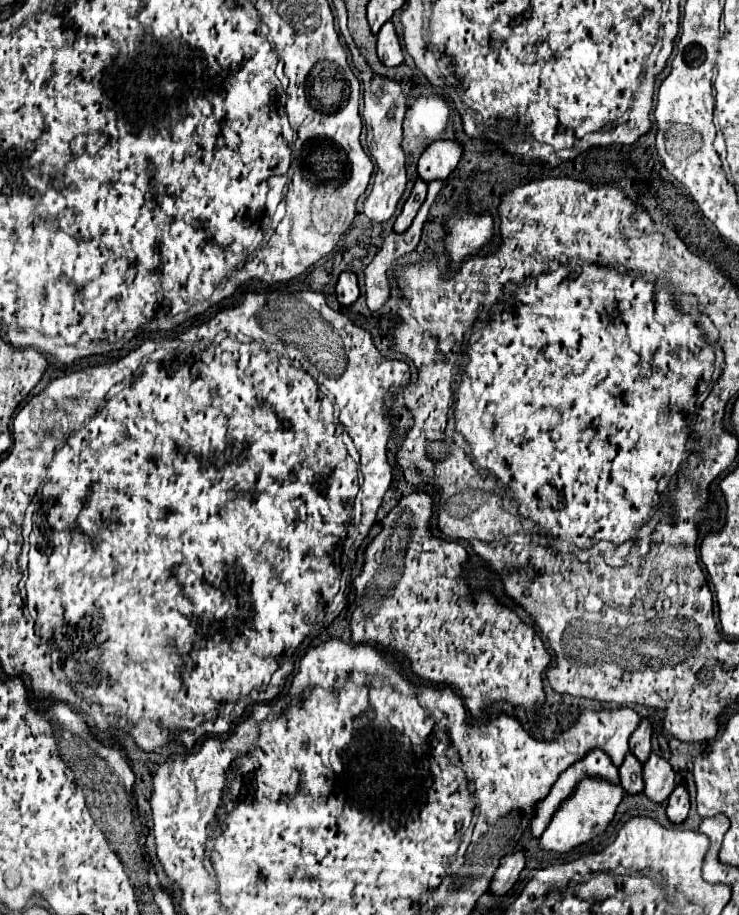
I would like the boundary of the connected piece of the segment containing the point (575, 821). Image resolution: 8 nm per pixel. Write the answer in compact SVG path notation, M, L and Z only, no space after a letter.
M594 776L582 778L582 782L574 786L574 792L566 800L562 800L558 810L550 818L540 838L540 846L546 850L554 850L554 852L568 852L580 846L582 842L590 840L594 834L600 834L606 828L606 824L612 820L622 796L624 796L622 784L614 784L610 780L602 780Z

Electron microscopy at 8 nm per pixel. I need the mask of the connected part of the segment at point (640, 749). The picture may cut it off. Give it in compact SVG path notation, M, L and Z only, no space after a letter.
M642 718L640 726L636 728L636 732L630 738L630 750L632 754L640 760L646 762L646 758L650 756L650 740L652 740L652 722L650 718Z

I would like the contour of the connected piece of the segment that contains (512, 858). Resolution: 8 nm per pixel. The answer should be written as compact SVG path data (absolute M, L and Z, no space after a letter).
M518 848L516 852L506 854L492 878L492 884L490 884L492 892L506 894L518 880L518 874L522 872L524 862L526 862L526 848Z

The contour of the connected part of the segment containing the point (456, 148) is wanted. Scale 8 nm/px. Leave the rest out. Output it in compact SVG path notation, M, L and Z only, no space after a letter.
M438 140L430 144L418 160L418 174L422 180L444 180L458 166L464 146L456 140Z

